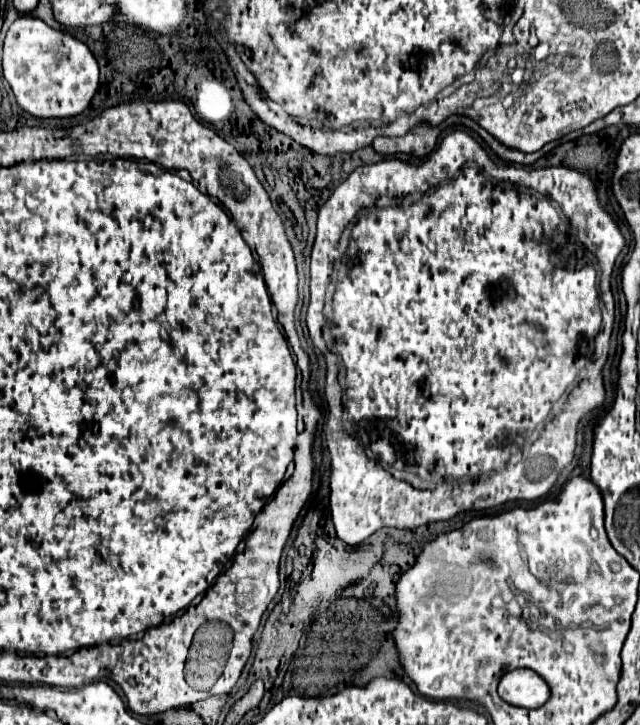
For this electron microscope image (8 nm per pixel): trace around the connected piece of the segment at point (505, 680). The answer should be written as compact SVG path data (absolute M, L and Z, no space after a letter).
M533 670L507 672L499 682L499 696L521 708L539 708L549 698L549 686Z

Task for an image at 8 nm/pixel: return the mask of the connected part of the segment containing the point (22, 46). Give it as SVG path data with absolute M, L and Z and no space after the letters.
M33 16L17 18L5 36L3 76L23 110L37 118L67 118L81 114L97 86L99 66L91 50L67 32L47 26Z

